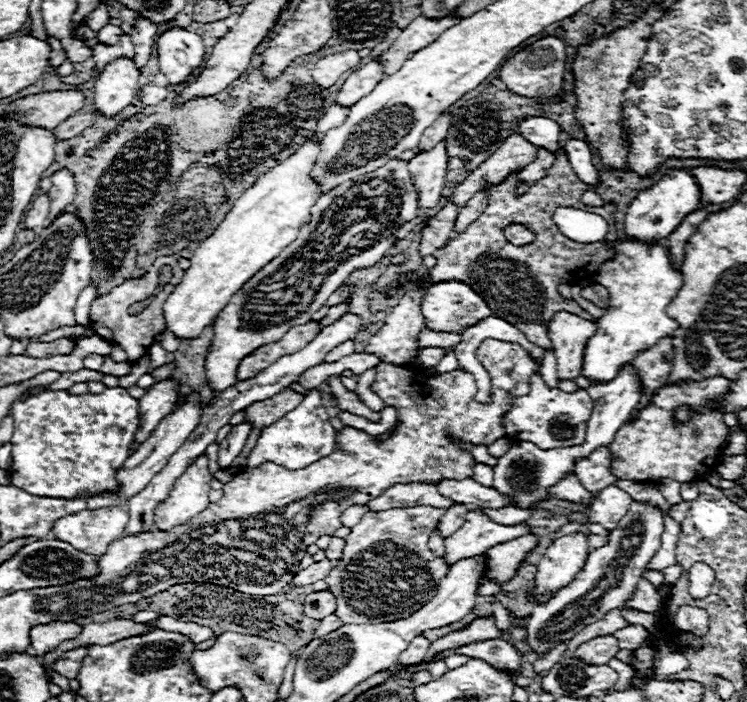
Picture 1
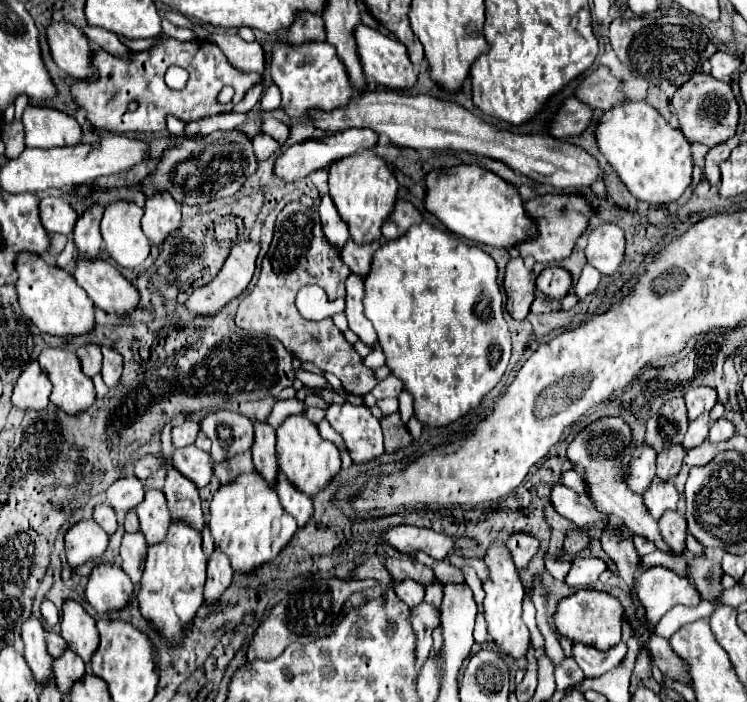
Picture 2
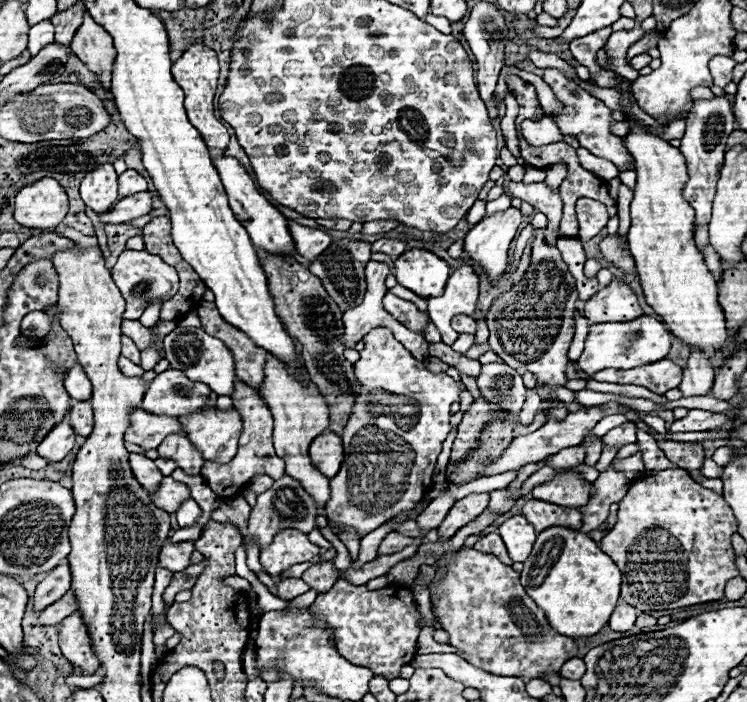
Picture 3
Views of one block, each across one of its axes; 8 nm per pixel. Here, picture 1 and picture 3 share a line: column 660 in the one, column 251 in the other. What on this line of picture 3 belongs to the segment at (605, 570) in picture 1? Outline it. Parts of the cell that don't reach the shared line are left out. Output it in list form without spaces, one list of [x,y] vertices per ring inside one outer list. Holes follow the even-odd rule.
[[[284,474],[284,478],[276,480],[272,484],[270,490],[266,490],[264,494],[258,496],[256,508],[250,512],[250,524],[248,524],[248,532],[254,534],[254,538],[258,540],[258,546],[264,548],[272,542],[274,534],[282,528],[296,528],[300,532],[312,532],[316,528],[316,504],[312,502],[312,496],[300,486],[300,482],[296,482],[294,478],[288,478]]]

